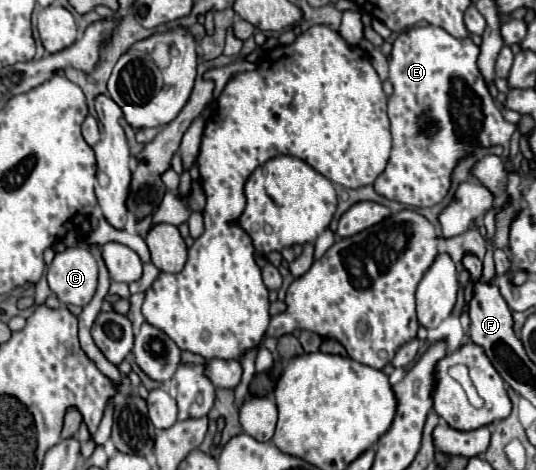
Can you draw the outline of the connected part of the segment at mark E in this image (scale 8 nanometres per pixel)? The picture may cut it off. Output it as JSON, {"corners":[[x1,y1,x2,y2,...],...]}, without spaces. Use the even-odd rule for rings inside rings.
{"corners":[[436,26,408,28,392,42,390,82,394,92,388,98,388,118,394,144,388,166,374,182,380,196,412,208,434,206,446,196,450,174,462,156,476,146,508,146,516,124,502,118,478,70,478,56,480,48,470,36,454,38],[426,120,434,120,440,128,432,138,420,132]]}

